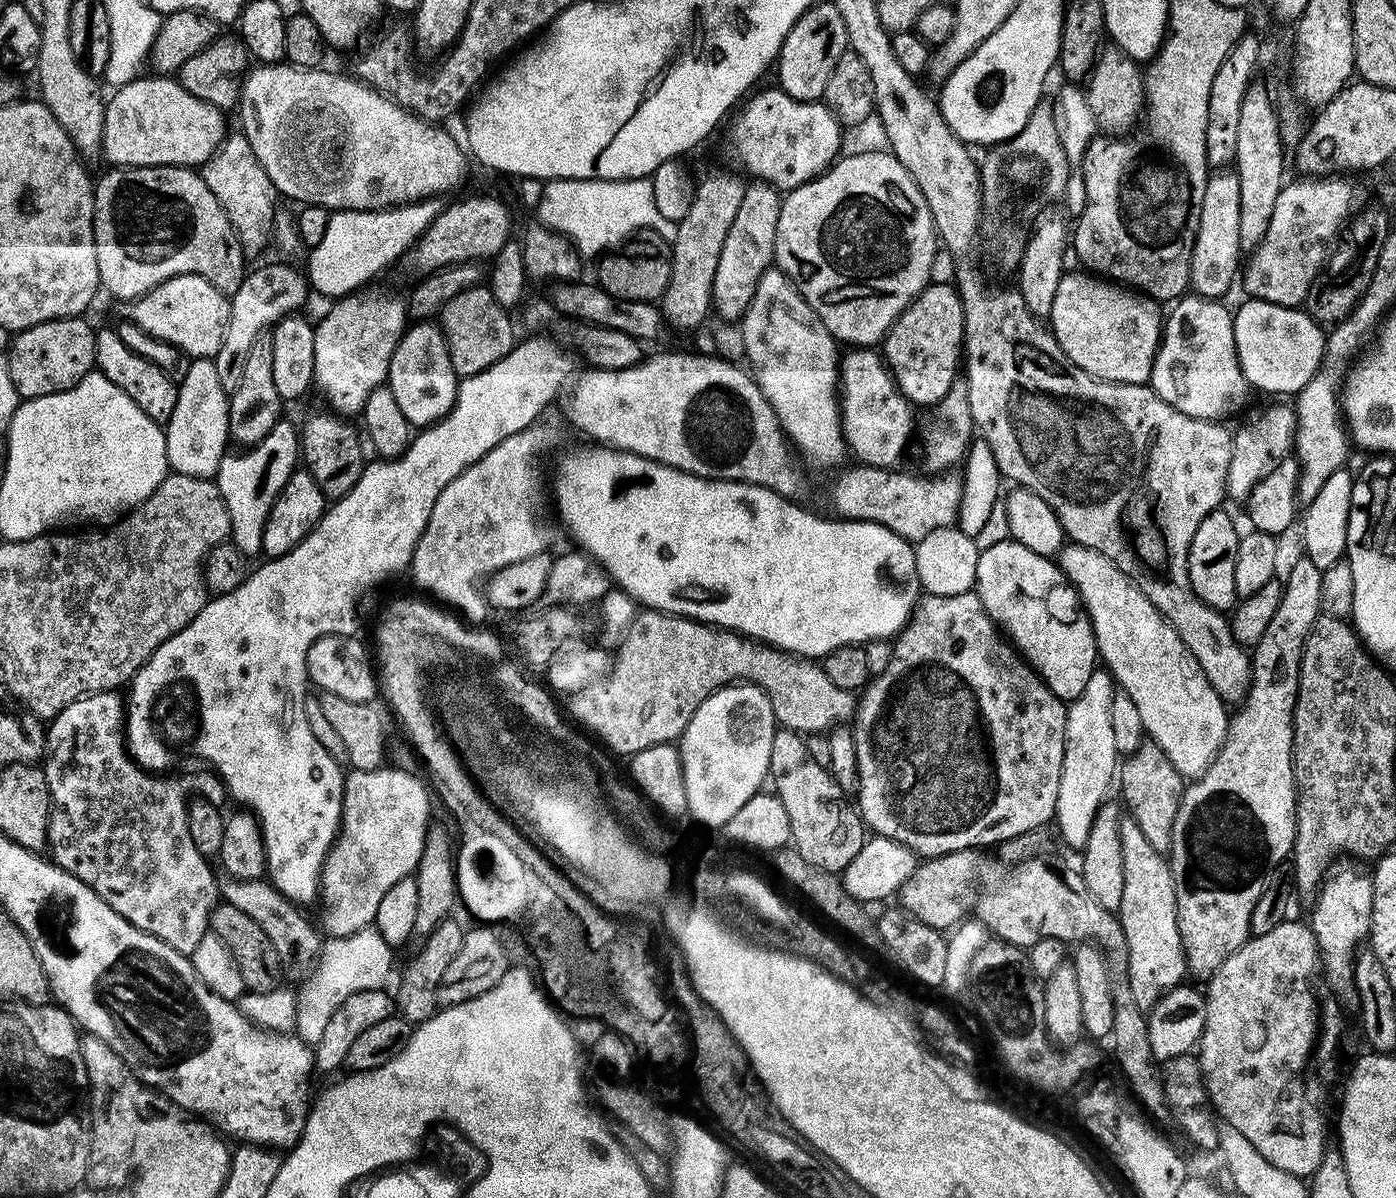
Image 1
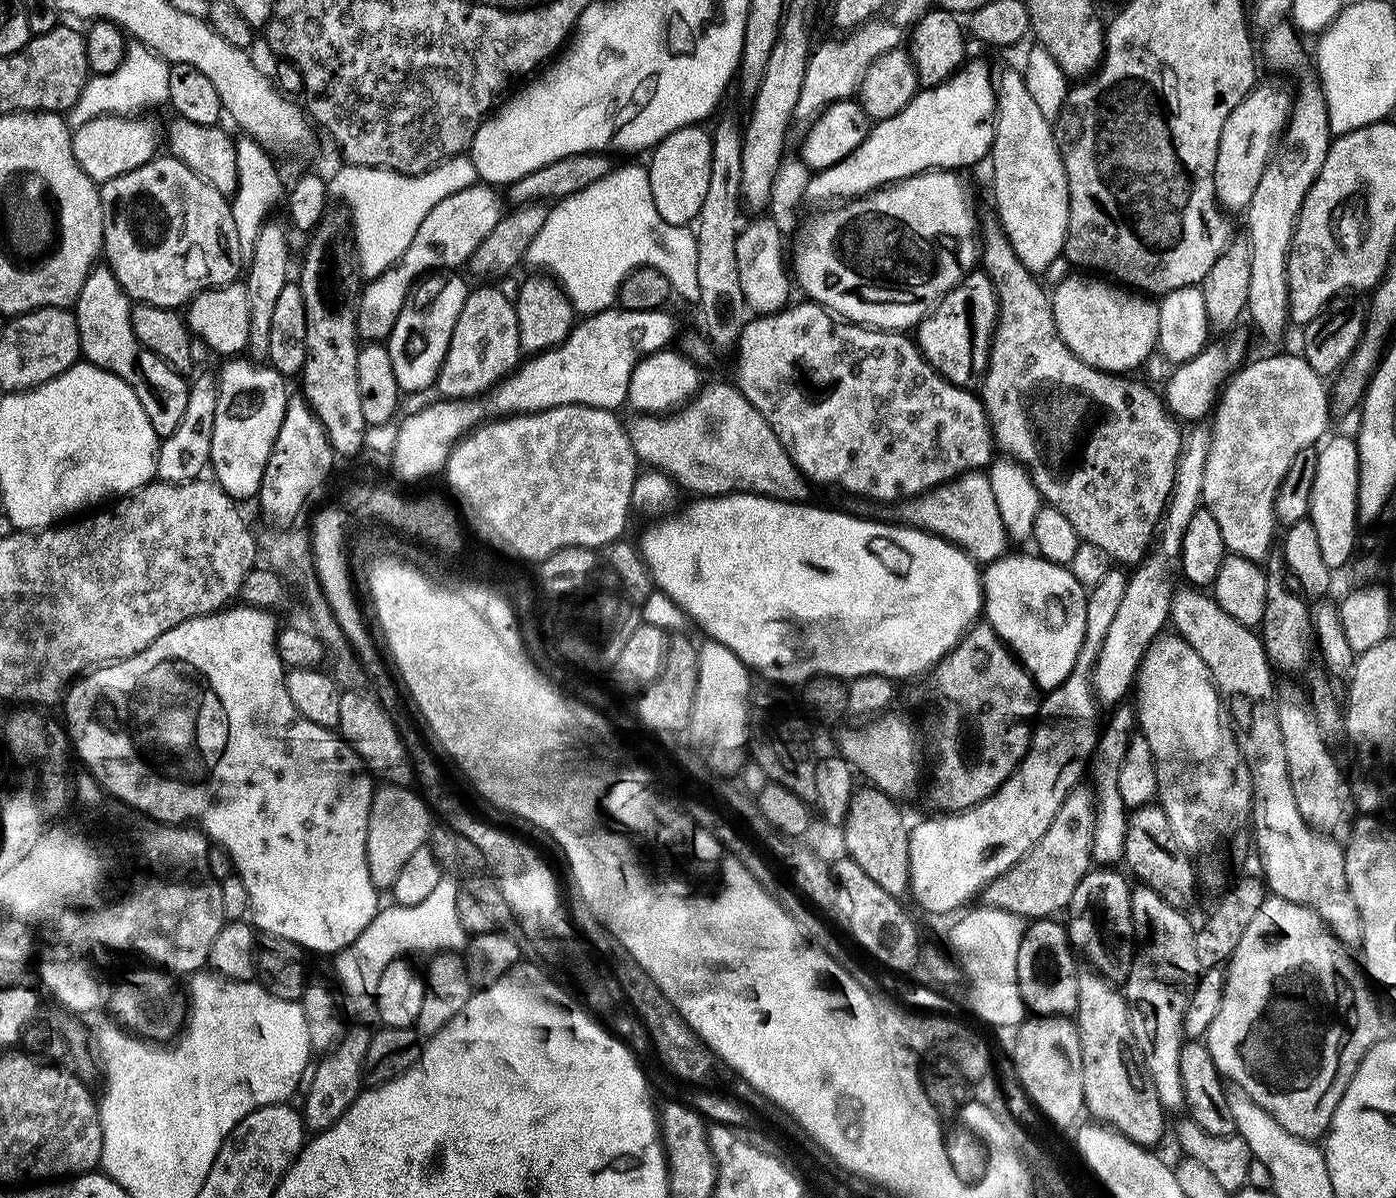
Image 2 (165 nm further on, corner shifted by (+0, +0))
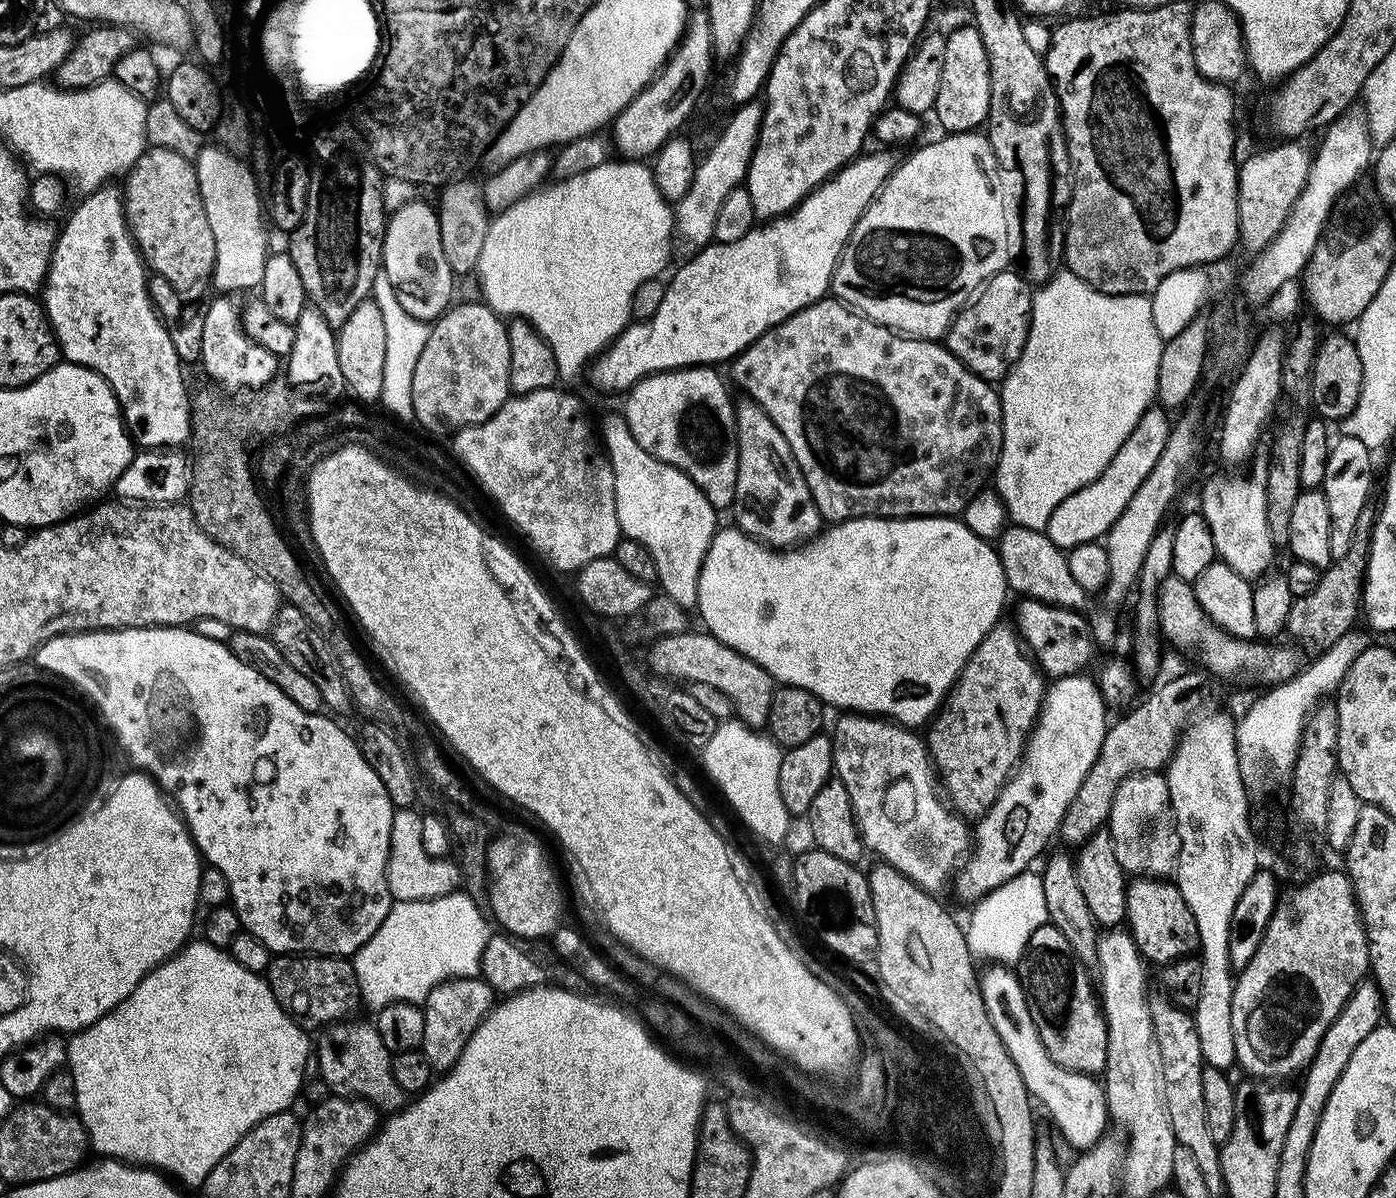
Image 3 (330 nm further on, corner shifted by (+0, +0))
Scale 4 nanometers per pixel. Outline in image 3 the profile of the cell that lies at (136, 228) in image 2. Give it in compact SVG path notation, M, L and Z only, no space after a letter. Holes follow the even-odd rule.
M149 147L123 180L122 215L145 265L176 288L205 283L211 277L216 255L193 161L174 150Z

